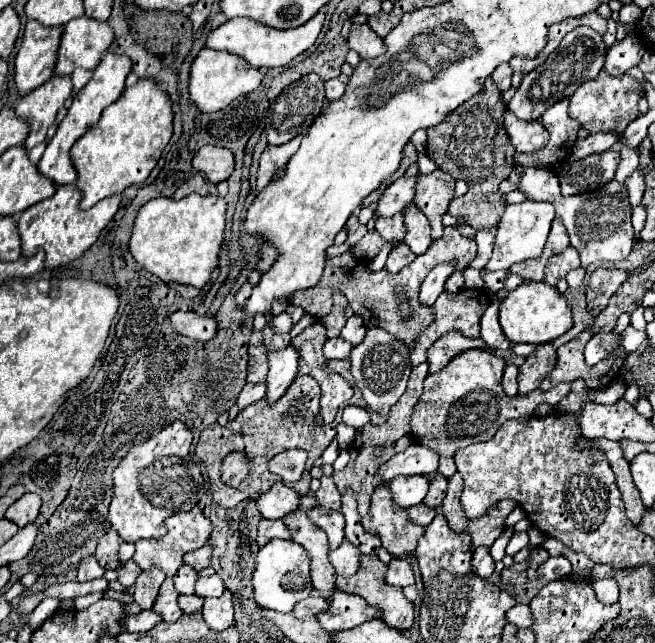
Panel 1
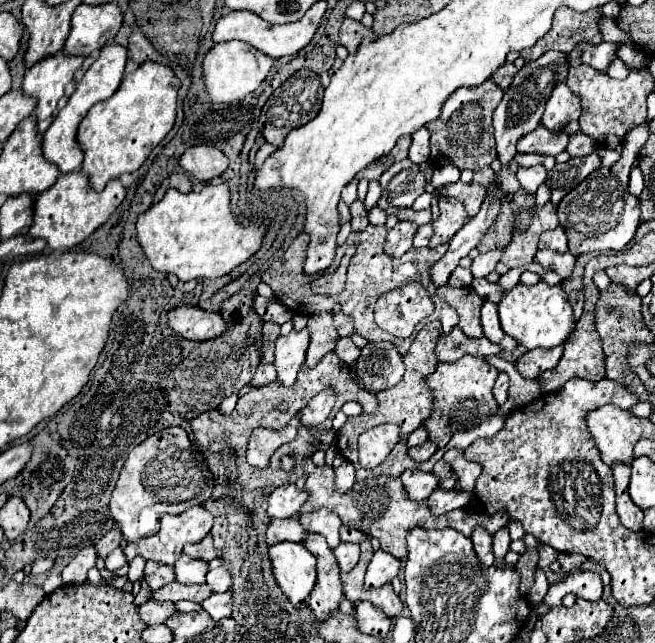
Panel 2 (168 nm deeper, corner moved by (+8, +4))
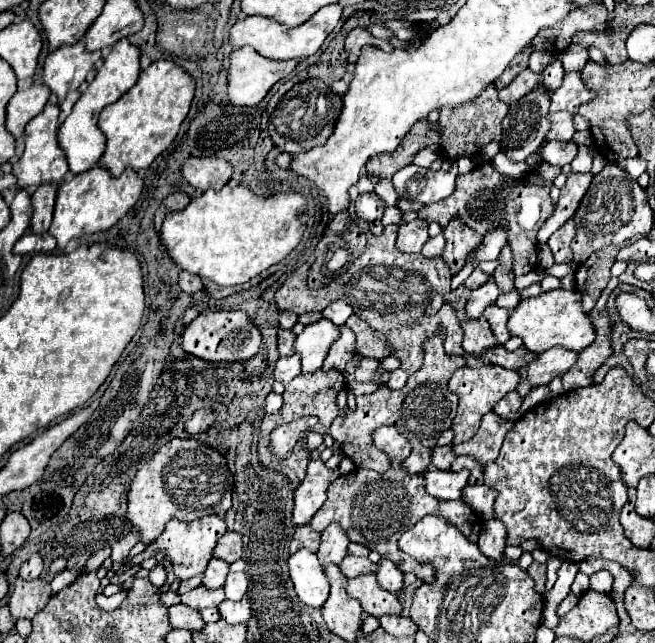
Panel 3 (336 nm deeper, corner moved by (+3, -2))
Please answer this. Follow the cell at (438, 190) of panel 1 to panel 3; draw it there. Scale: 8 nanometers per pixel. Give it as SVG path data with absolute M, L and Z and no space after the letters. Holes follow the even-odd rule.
M453 218L447 224L447 228L443 230L443 236L447 240L443 260L447 262L451 274L455 276L467 264L469 254L481 244L483 238L475 230L467 228L459 218Z

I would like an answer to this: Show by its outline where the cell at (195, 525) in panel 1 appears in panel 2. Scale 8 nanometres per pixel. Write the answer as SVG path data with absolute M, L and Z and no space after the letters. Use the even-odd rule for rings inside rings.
M192 506L192 508L184 510L178 516L164 514L162 520L160 520L158 534L128 544L124 548L124 554L126 554L128 562L132 562L136 556L142 556L144 560L156 560L156 562L172 566L182 556L182 546L188 544L188 542L200 542L210 532L210 528L212 528L212 516L210 516L210 512L204 506Z

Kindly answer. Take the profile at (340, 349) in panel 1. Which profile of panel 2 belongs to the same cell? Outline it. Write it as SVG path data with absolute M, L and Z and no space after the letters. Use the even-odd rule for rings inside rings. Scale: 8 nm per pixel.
M340 338L340 340L336 340L334 354L336 354L336 356L342 360L342 362L352 364L352 362L358 358L360 348L358 348L358 346L354 346L354 342L352 342L350 338Z

